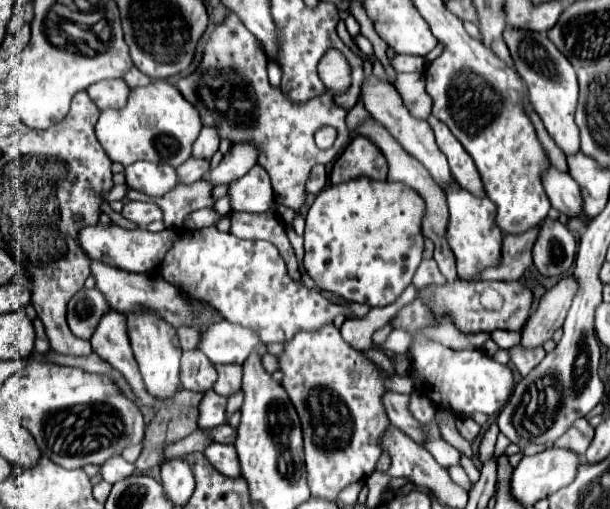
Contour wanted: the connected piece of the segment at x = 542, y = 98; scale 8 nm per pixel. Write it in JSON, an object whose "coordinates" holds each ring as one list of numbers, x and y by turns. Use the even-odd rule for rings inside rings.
{"coordinates":[[507,25,503,39,511,51,517,73,527,83,529,101,537,111,537,115,541,117,551,139,563,149,565,155,575,153,579,149,579,129,573,121,573,115,575,115,579,87,577,87,577,75,573,65,567,61,563,53,559,53,559,49,549,41,547,35,531,33,531,31,515,29]]}

